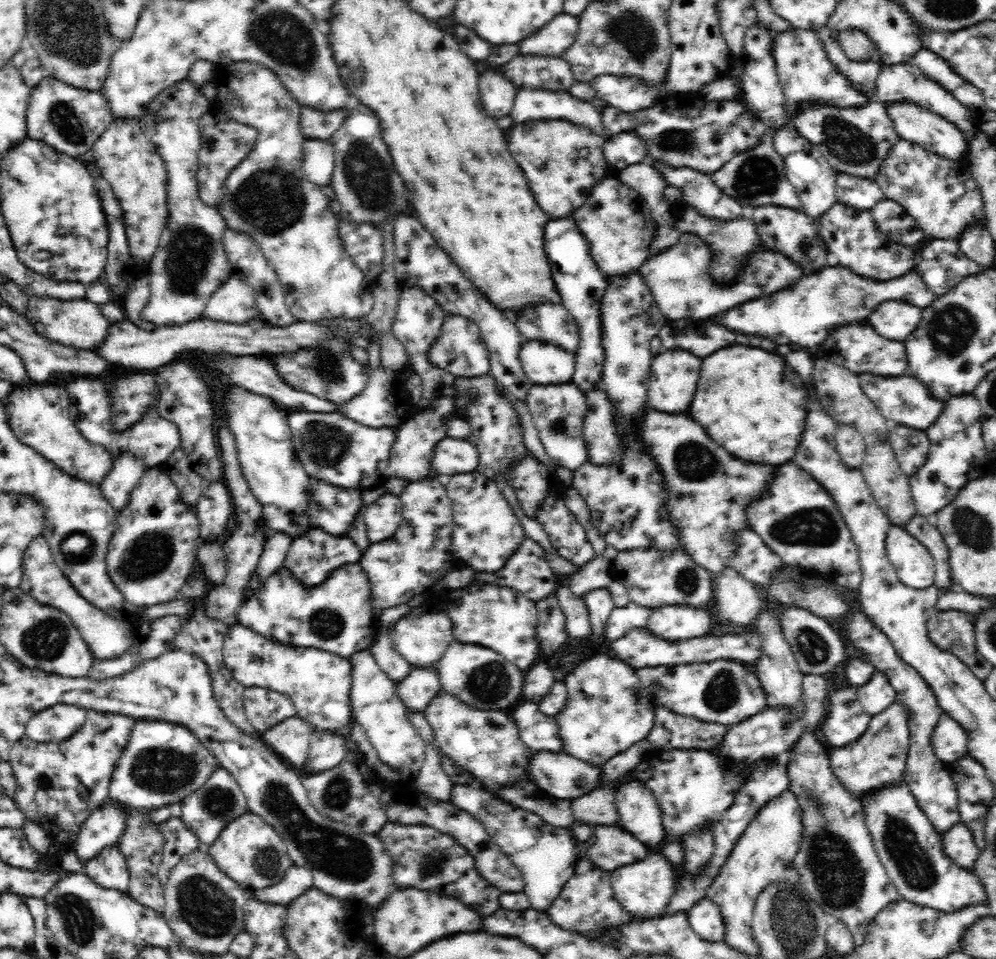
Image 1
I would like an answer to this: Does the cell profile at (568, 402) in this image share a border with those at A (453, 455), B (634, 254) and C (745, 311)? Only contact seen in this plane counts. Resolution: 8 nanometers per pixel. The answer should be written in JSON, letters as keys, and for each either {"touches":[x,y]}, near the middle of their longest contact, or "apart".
{"A":"apart","B":"apart","C":"apart"}

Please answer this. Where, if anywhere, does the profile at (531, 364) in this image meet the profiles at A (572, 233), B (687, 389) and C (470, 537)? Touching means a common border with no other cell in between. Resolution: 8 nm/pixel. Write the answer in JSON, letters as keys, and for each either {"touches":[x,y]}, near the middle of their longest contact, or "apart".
{"A":{"touches":[574,366]},"B":"apart","C":"apart"}

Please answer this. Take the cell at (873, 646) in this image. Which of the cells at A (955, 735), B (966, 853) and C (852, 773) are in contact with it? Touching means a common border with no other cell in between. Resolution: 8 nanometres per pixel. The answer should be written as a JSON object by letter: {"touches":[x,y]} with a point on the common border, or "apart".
{"A":{"touches":[930,743]},"B":{"touches":[951,827]},"C":{"touches":[909,734]}}

